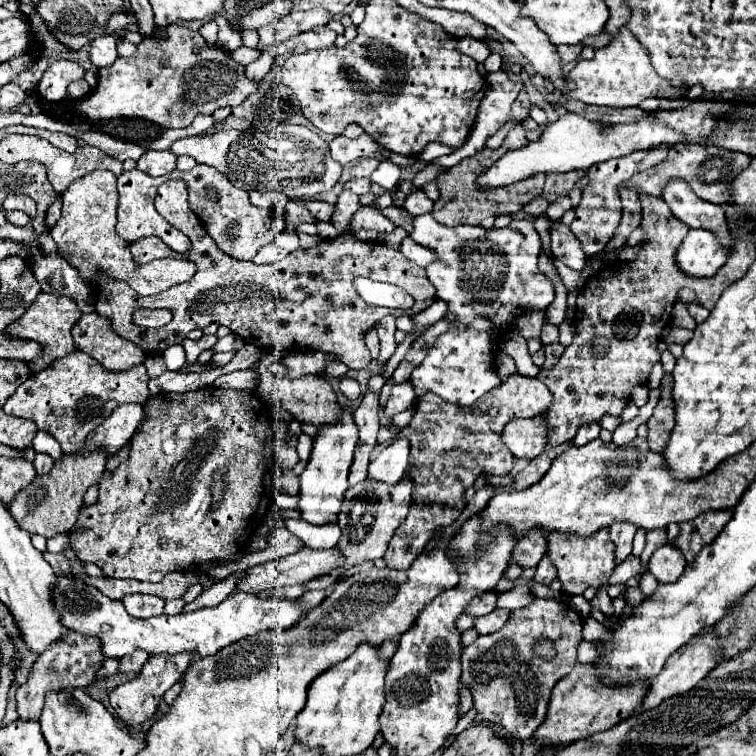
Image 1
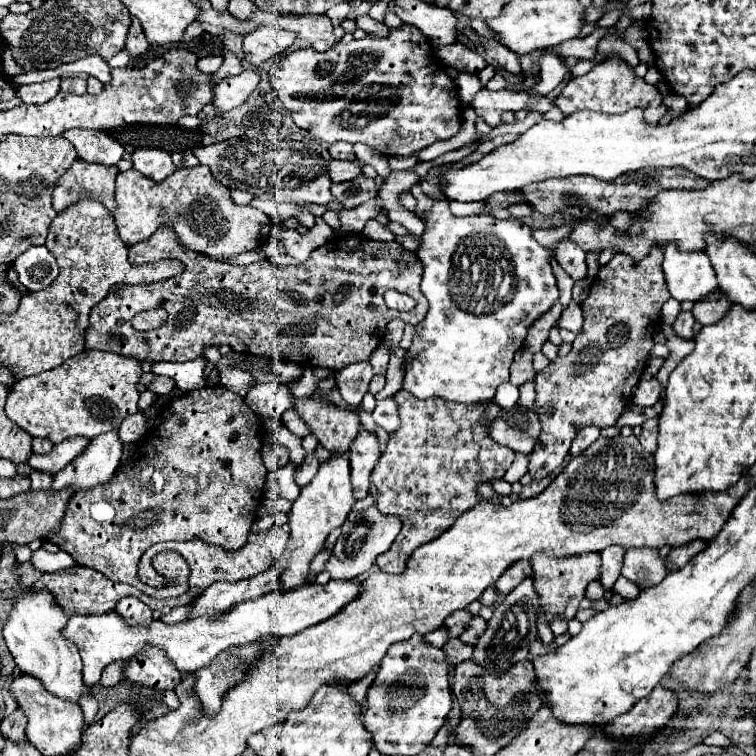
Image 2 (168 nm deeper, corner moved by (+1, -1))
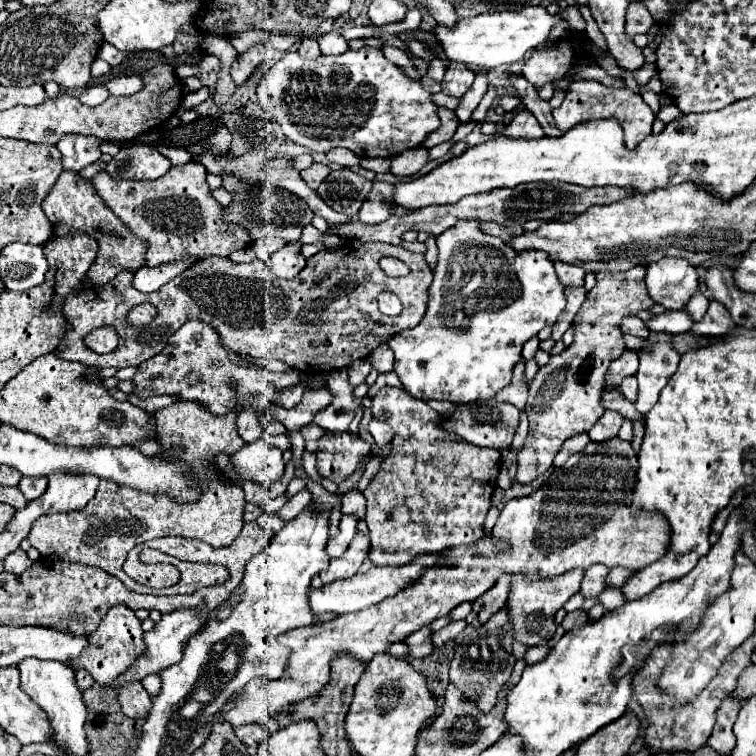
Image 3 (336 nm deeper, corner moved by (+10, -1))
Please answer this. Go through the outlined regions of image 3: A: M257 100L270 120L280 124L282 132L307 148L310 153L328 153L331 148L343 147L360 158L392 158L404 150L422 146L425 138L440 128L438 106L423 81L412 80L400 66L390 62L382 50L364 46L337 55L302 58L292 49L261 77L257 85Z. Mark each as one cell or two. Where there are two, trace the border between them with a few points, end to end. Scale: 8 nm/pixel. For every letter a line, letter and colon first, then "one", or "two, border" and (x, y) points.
A: one

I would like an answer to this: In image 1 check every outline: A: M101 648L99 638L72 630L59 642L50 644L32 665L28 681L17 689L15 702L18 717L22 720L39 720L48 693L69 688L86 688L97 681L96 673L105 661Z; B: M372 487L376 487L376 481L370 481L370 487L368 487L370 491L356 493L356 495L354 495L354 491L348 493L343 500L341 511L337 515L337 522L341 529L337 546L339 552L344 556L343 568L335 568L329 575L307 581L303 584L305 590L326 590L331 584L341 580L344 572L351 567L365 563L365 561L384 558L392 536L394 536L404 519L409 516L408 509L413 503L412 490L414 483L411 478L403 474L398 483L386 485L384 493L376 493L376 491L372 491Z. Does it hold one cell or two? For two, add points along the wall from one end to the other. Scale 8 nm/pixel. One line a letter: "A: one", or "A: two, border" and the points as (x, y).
A: one
B: one

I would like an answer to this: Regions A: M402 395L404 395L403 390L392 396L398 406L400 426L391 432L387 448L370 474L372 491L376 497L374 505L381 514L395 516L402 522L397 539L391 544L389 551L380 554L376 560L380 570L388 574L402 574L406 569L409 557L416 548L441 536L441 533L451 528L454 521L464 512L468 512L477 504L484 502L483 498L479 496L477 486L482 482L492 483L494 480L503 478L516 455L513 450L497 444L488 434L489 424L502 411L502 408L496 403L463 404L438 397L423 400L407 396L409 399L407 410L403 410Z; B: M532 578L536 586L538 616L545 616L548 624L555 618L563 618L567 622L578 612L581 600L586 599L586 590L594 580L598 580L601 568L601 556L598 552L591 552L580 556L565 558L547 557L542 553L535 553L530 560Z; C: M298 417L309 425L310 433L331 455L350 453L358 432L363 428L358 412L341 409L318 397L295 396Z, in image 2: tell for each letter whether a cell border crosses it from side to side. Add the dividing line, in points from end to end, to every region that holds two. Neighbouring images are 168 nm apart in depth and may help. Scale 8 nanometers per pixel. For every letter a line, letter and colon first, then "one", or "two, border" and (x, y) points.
A: one
B: one
C: one

